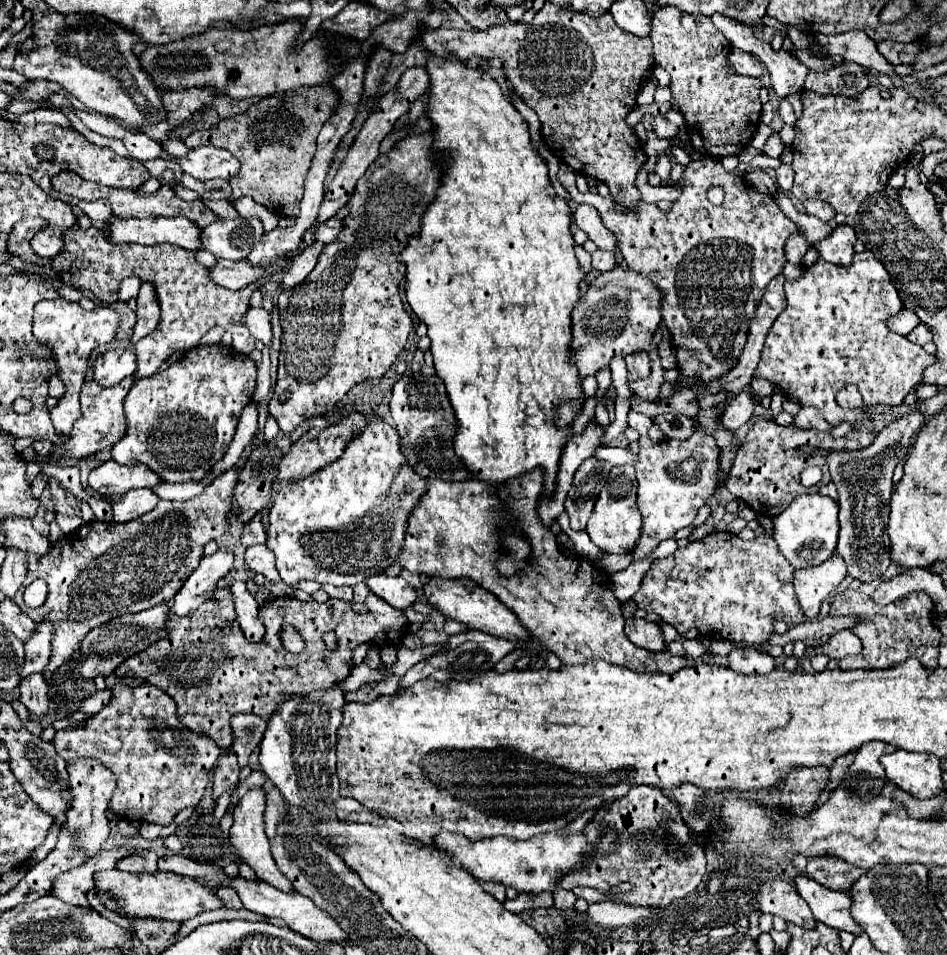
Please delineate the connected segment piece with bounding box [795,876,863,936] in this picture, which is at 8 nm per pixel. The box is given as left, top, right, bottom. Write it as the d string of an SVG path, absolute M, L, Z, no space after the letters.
M797 876L795 878L795 888L801 894L801 898L809 904L813 916L837 930L851 932L853 936L863 934L863 928L853 920L849 908L853 904L853 898L849 892L837 892L821 886L819 882L813 882L811 878Z

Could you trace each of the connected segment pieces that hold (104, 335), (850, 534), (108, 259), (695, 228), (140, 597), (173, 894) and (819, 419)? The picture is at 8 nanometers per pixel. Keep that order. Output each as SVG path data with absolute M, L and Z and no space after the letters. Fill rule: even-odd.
M63 298L57 300L45 300L35 306L35 320L33 320L33 334L37 338L49 342L53 348L53 358L57 360L59 366L59 378L65 384L65 396L59 398L59 404L51 408L51 420L55 426L55 432L59 436L69 434L73 428L73 422L81 418L79 412L79 390L81 384L85 382L85 372L87 372L87 358L89 354L103 344L109 344L115 338L115 332L119 328L121 320L115 310L109 306L95 306L95 310L83 310L77 302L67 302Z
M915 410L913 414L899 416L893 424L883 428L871 446L857 452L833 452L827 458L829 472L839 490L839 544L837 554L847 564L847 574L861 582L873 582L885 574L891 564L889 558L889 500L891 500L891 476L897 462L903 462L911 450L911 438L925 424L925 416Z
M27 218L13 226L9 240L7 240L7 252L21 258L23 262L31 262L37 266L49 266L59 278L63 278L65 284L77 286L79 290L91 292L99 302L113 304L119 296L119 286L123 278L137 276L143 282L151 282L155 286L157 302L161 306L161 326L155 334L149 334L147 338L137 342L139 352L139 372L143 376L151 376L159 370L163 360L173 354L175 350L185 352L193 346L199 346L205 332L209 332L213 326L223 326L231 332L233 337L232 347L241 350L243 354L251 354L255 350L255 338L249 334L243 326L233 326L231 318L233 314L245 314L249 310L249 296L259 286L247 286L245 290L225 290L223 286L215 284L209 276L209 270L201 266L195 260L195 254L189 254L187 250L181 250L179 246L137 246L137 244L113 244L105 234L101 234L97 228L69 228L63 234L63 248L53 258L37 256L31 248L31 238L47 226L41 218Z
M707 158L699 162L691 162L687 166L683 178L675 184L681 190L681 198L673 202L671 212L659 210L655 204L625 206L625 210L615 202L611 194L577 194L577 173L561 164L557 172L557 180L561 176L561 184L571 196L571 202L587 202L597 208L603 224L617 236L619 250L629 270L635 270L647 276L661 292L663 292L663 320L671 332L671 344L675 348L679 370L685 376L697 378L703 384L709 384L721 376L725 376L731 368L735 368L745 342L749 324L755 318L759 300L767 288L767 284L781 274L787 264L785 258L785 240L797 230L795 222L789 220L775 200L769 194L761 194L751 188L743 178L737 178L723 170L717 158ZM711 186L721 186L725 190L725 204L713 206L707 200L707 190Z
M237 466L231 470L223 472L219 478L215 478L203 494L187 500L187 502L165 502L161 500L149 514L125 522L125 524L115 524L115 522L87 522L79 530L61 536L47 554L43 554L43 560L37 554L29 554L29 574L21 588L17 590L13 602L35 622L51 622L55 628L55 638L51 642L51 660L45 668L45 680L51 682L51 676L55 670L73 660L75 652L81 650L81 640L95 628L105 624L111 618L129 614L129 612L141 612L145 608L169 602L177 590L185 584L189 574L199 566L199 560L203 558L203 546L217 538L223 536L229 530L229 518L233 516L235 508L231 504L233 496L233 486L239 482L237 478ZM43 578L49 586L49 596L41 608L29 610L23 604L23 590L25 586L31 584L31 580Z
M113 868L97 872L93 878L101 878L101 882L95 882L95 888L99 890L99 896L107 904L107 908L113 908L113 898L121 898L121 902L125 902L125 910L129 910L129 914L137 914L137 918L163 918L185 922L205 910L217 910L223 906L211 886L207 886L203 880L187 878L173 872L129 874ZM105 890L113 890L113 894L105 894Z
M814 407L801 408L793 424L797 428L815 428L819 432L831 432L831 428L833 428L820 411Z

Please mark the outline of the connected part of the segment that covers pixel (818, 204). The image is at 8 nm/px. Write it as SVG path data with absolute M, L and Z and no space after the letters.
M815 198L807 200L807 202L805 202L805 208L807 208L809 214L813 214L813 216L825 220L825 222L829 222L829 220L835 216L835 212L831 210L831 206L829 206L827 202L821 202L821 200L815 200Z

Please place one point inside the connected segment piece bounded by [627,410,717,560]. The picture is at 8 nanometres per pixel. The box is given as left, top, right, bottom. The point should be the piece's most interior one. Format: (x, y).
(676, 478)

